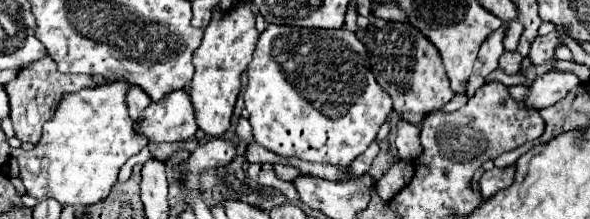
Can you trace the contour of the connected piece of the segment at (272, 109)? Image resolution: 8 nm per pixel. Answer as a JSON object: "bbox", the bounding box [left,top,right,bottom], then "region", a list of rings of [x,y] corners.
{"bbox":[245,26,393,166],"region":[[[267,26],[257,42],[247,74],[249,86],[245,92],[245,108],[251,114],[253,136],[261,146],[283,158],[349,166],[367,150],[375,140],[379,126],[393,112],[389,94],[377,84],[371,72],[367,48],[345,28],[307,30],[295,26]]]}

